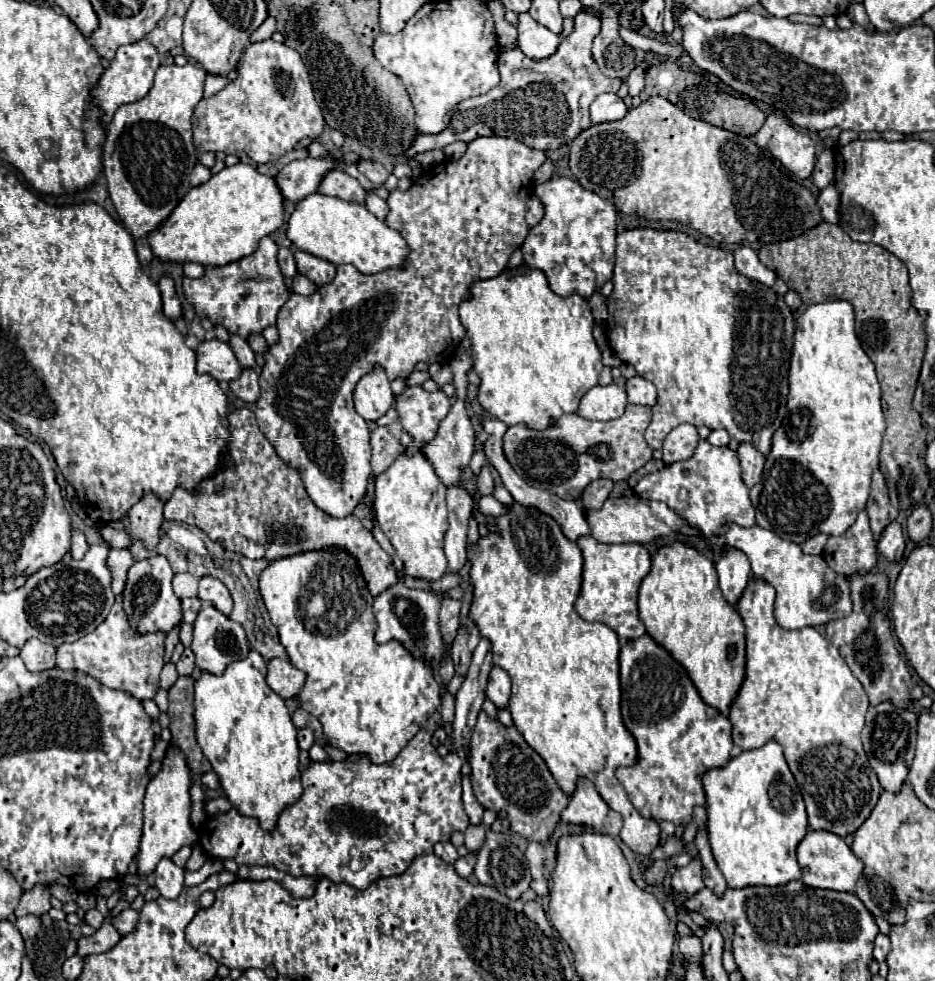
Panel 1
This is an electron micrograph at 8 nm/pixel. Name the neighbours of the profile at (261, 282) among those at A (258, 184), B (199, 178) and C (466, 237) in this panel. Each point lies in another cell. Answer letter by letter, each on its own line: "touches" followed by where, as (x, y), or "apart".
A: touches (242, 256)
B: apart
C: touches (280, 308)

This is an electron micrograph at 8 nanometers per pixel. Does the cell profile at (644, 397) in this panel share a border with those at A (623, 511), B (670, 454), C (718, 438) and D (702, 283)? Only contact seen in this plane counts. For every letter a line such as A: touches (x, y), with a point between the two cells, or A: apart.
A: apart
B: apart
C: apart
D: touches (653, 384)

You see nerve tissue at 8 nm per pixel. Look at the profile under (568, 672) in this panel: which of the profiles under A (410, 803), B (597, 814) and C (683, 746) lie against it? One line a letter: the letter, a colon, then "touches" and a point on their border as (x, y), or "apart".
A: touches (490, 649)
B: touches (595, 788)
C: touches (635, 744)

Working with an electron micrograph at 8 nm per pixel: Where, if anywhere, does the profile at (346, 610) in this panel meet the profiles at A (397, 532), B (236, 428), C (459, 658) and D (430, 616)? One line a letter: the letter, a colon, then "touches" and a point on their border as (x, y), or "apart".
A: apart
B: touches (334, 548)
C: apart
D: touches (393, 639)

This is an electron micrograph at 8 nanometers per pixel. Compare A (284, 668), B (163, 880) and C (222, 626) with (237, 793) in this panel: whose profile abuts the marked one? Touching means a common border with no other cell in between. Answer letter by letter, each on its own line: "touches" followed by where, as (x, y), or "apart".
A: touches (269, 685)
B: apart
C: touches (226, 666)

